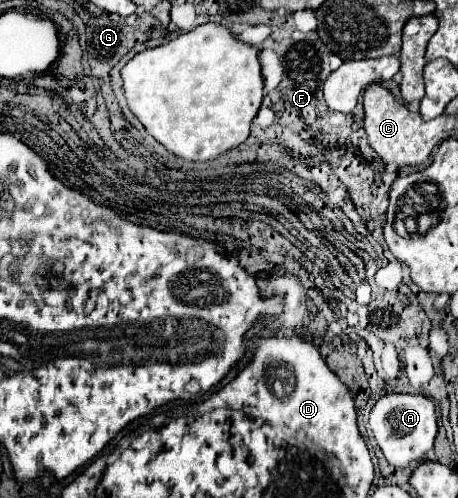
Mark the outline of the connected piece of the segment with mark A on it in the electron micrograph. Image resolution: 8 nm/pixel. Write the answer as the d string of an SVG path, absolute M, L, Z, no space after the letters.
M386 394L370 412L370 428L384 458L394 468L406 468L410 462L424 460L434 446L438 434L434 402L422 394Z

